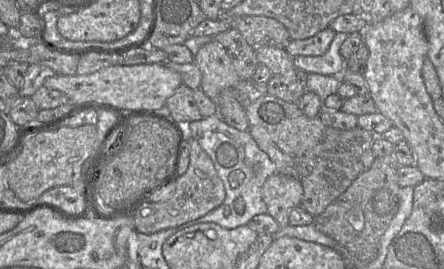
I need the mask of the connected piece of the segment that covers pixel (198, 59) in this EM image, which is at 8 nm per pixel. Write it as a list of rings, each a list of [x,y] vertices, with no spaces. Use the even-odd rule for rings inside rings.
[[[214,39],[198,50],[194,56],[194,63],[201,73],[200,88],[216,105],[221,91],[233,89],[241,80],[233,67],[227,49]]]

